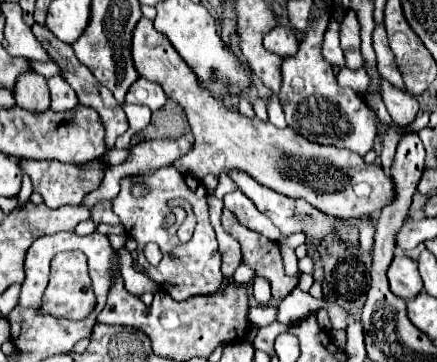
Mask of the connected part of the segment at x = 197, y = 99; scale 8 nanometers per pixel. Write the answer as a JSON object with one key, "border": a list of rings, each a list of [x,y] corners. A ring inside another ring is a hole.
{"border":[[[141,18],[133,32],[133,60],[137,72],[159,82],[165,94],[179,102],[187,114],[189,128],[195,136],[191,152],[175,160],[175,168],[183,174],[203,180],[207,174],[223,174],[229,170],[245,172],[259,184],[291,196],[303,198],[321,212],[343,220],[357,220],[381,212],[395,200],[395,182],[379,162],[365,164],[363,158],[347,148],[323,146],[291,132],[291,128],[275,128],[271,122],[247,118],[237,108],[227,108],[221,98],[211,96],[199,82],[197,74],[177,54],[169,38],[153,28],[153,22]]]}

